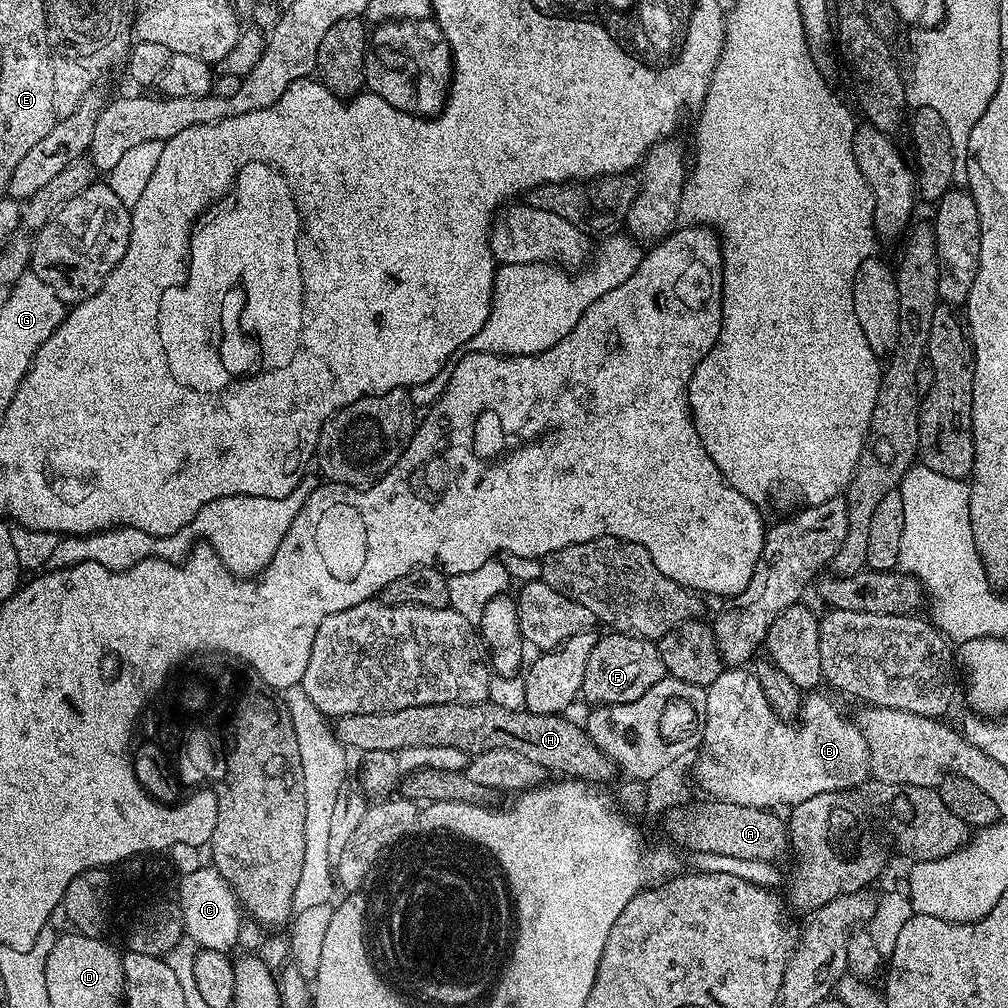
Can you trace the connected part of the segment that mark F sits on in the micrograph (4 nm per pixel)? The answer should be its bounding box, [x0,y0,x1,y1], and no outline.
[582,631,666,706]

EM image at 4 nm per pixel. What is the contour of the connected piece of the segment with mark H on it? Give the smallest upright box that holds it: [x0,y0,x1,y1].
[335,702,618,782]

